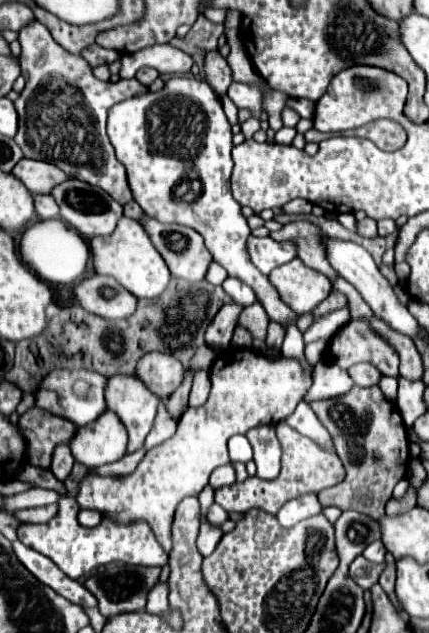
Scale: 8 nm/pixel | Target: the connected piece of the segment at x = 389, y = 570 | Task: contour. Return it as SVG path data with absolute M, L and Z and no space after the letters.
M387 564L387 566L385 566L385 570L383 570L381 576L379 576L379 584L383 586L383 590L387 592L387 596L391 598L391 602L393 602L395 606L401 606L401 604L397 602L397 598L395 598L395 592L393 592L393 586L395 586L395 564Z

